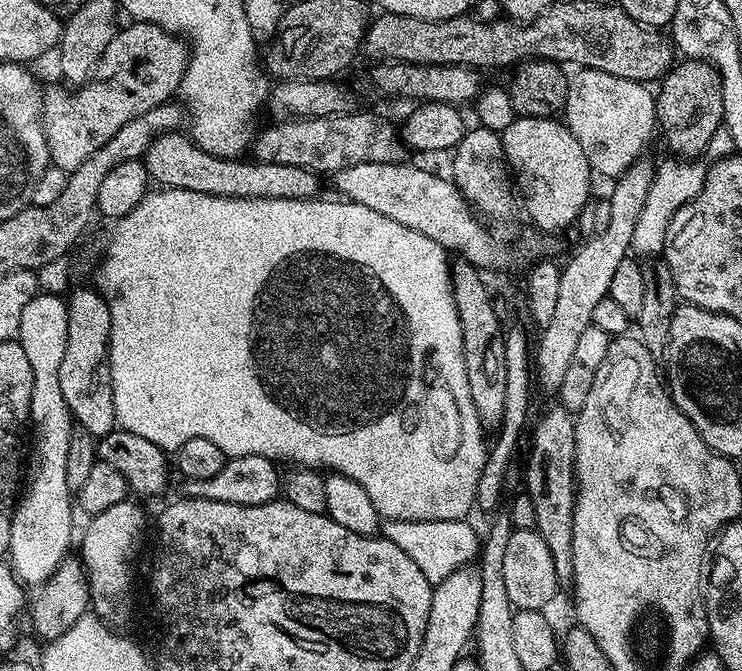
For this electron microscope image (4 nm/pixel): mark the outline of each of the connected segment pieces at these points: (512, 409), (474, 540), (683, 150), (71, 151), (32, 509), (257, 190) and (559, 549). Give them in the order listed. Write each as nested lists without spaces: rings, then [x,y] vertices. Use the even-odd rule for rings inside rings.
[[[509,327],[507,329],[507,331],[505,331],[504,341],[506,342],[506,414],[504,414],[502,416],[502,422],[500,423],[498,431],[495,433],[495,436],[497,435],[496,441],[494,441],[494,442],[491,441],[490,447],[488,449],[488,461],[486,463],[484,463],[484,465],[482,466],[482,474],[478,478],[478,490],[476,491],[475,507],[477,509],[481,508],[482,511],[488,512],[488,514],[495,513],[497,511],[497,509],[499,509],[501,507],[502,503],[500,503],[500,495],[502,495],[504,492],[504,482],[505,482],[506,476],[508,474],[508,467],[511,466],[512,458],[516,454],[516,446],[520,442],[520,435],[522,435],[523,432],[525,435],[526,429],[529,427],[529,424],[530,424],[530,419],[528,420],[528,411],[530,411],[532,408],[532,388],[533,388],[533,392],[534,392],[534,352],[533,352],[533,349],[530,347],[530,342],[529,342],[529,346],[528,346],[527,334],[524,333],[523,330],[520,328]]]
[[[467,519],[462,520],[384,520],[382,535],[385,540],[394,542],[426,574],[426,578],[433,586],[443,582],[450,574],[460,568],[469,567],[477,559],[481,551],[481,537],[476,537],[474,529],[468,525]]]
[[[684,58],[659,81],[658,87],[660,92],[658,88],[655,93],[656,122],[659,131],[664,131],[671,153],[685,159],[702,156],[707,151],[710,138],[714,138],[724,122],[722,78],[718,70],[705,60]]]
[[[132,22],[129,25],[129,28],[121,27],[110,46],[106,46],[100,66],[94,73],[95,78],[87,84],[79,85],[75,90],[64,86],[43,89],[44,134],[49,144],[51,163],[63,172],[73,172],[78,166],[82,166],[82,162],[86,162],[86,158],[90,158],[94,150],[106,146],[106,142],[110,142],[110,138],[114,138],[114,134],[118,134],[118,129],[126,126],[130,118],[146,114],[146,110],[154,110],[154,106],[159,104],[169,103],[179,93],[188,65],[189,45],[181,37],[153,24]]]
[[[37,291],[34,298],[30,298],[30,302],[26,302],[26,307],[22,309],[22,318],[18,321],[18,342],[22,346],[22,350],[26,350],[26,359],[32,367],[32,401],[30,402],[30,424],[34,429],[36,427],[36,441],[32,444],[32,477],[27,480],[22,488],[22,495],[19,497],[18,503],[12,513],[12,525],[10,526],[10,542],[8,543],[7,555],[12,556],[10,559],[10,567],[16,573],[16,579],[25,586],[39,586],[46,582],[46,578],[50,578],[50,574],[54,574],[54,570],[69,555],[72,544],[72,508],[74,512],[74,496],[68,491],[66,486],[66,458],[71,448],[72,437],[74,435],[74,421],[72,412],[66,406],[66,398],[62,398],[62,385],[58,382],[58,366],[62,366],[62,357],[66,354],[66,326],[68,325],[68,306],[63,295],[55,292]]]
[[[179,131],[166,132],[157,136],[147,154],[142,158],[148,170],[148,177],[153,183],[160,183],[164,188],[188,189],[198,193],[208,193],[211,196],[228,197],[274,197],[290,198],[291,200],[312,200],[321,192],[319,173],[306,170],[304,167],[270,163],[268,161],[247,160],[233,157],[220,157],[204,152],[185,134]]]
[[[553,406],[548,408],[540,416],[540,421],[533,423],[530,428],[530,436],[532,432],[532,445],[528,448],[528,461],[524,464],[524,484],[523,487],[528,493],[530,502],[534,502],[534,510],[536,511],[536,526],[534,531],[542,538],[542,542],[546,542],[546,547],[550,550],[550,558],[554,558],[554,574],[557,581],[561,585],[568,586],[572,583],[572,575],[574,574],[574,506],[576,505],[576,471],[574,470],[574,430],[576,429],[576,422],[573,413],[567,412],[565,408]]]

